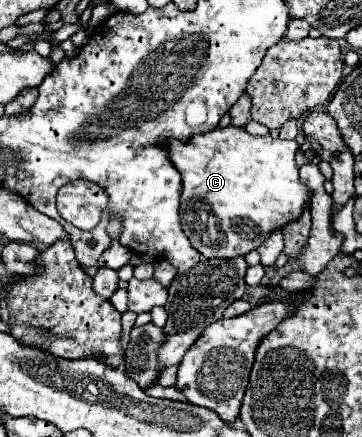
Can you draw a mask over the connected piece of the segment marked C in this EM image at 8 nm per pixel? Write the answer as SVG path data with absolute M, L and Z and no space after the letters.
M216 128L208 134L194 136L186 144L180 140L168 142L168 154L182 174L182 196L180 196L180 218L182 230L192 246L204 258L226 258L246 256L260 248L264 240L276 230L282 230L290 222L296 222L306 208L310 208L312 190L300 182L294 154L298 150L296 140L278 140L272 136L250 136L244 128Z

